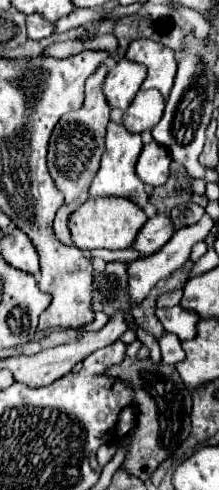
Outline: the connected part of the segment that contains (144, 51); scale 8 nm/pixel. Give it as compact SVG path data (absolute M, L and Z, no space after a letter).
M138 38L130 42L126 50L126 58L138 64L144 64L148 68L148 76L142 84L142 90L156 88L164 98L170 94L170 88L176 76L176 60L170 48L154 40Z

